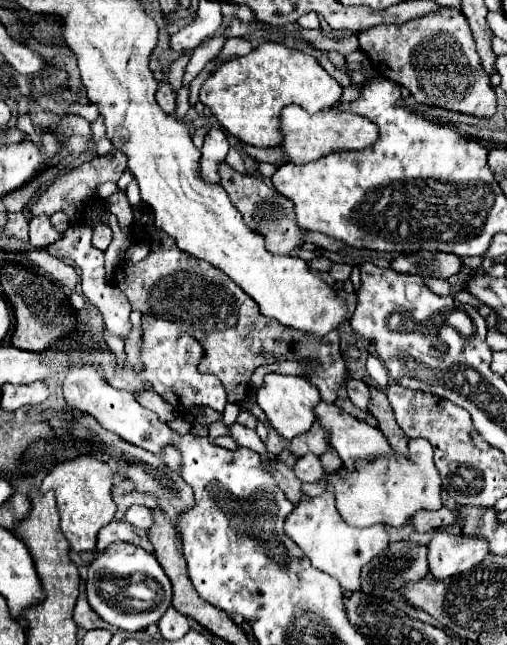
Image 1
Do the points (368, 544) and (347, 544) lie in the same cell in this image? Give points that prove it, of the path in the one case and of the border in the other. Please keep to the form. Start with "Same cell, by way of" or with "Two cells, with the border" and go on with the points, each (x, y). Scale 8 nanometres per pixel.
Same cell, by way of (358, 536)

